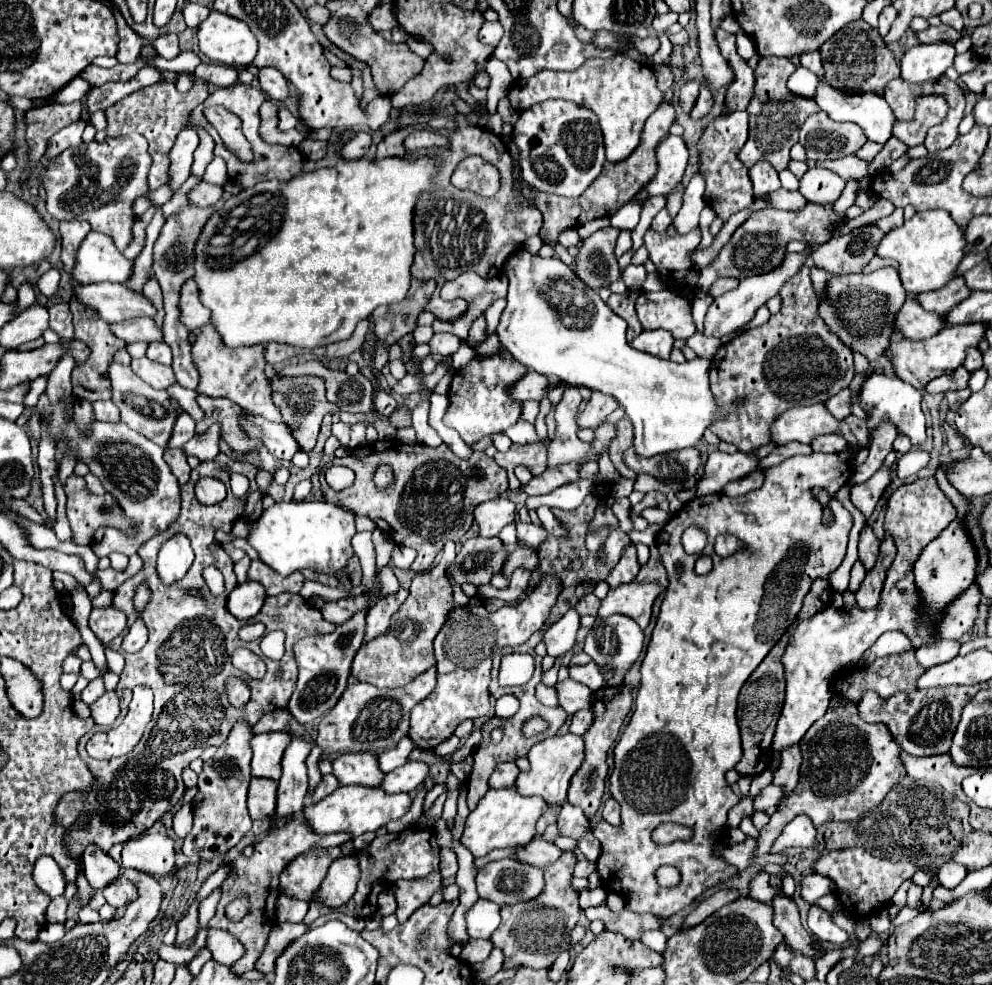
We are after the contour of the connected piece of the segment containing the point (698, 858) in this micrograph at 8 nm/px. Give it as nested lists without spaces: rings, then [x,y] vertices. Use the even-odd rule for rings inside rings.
[[[839,454],[793,456],[779,466],[767,468],[763,486],[745,496],[729,498],[725,494],[711,494],[693,498],[677,514],[673,514],[657,534],[657,548],[669,574],[669,586],[665,589],[661,612],[641,662],[641,686],[635,700],[635,712],[619,744],[615,746],[615,768],[609,790],[611,796],[621,804],[621,826],[615,828],[607,822],[599,822],[593,828],[593,834],[601,842],[597,868],[603,878],[603,888],[629,896],[631,904],[627,904],[627,908],[633,912],[649,912],[657,918],[669,918],[671,914],[689,906],[705,890],[737,874],[735,866],[713,854],[717,840],[711,838],[715,830],[725,826],[727,812],[739,802],[739,796],[725,780],[725,772],[731,770],[743,756],[735,716],[737,696],[751,672],[763,662],[769,650],[797,618],[811,584],[817,578],[829,578],[829,574],[843,562],[853,516],[837,498],[833,498],[829,502],[833,522],[825,526],[823,506],[813,498],[811,486],[825,486],[831,494],[835,494],[845,484],[849,484],[851,470],[853,462],[841,460]],[[687,526],[697,526],[707,534],[707,546],[703,548],[703,554],[711,556],[713,570],[705,576],[699,576],[694,571],[697,554],[687,554],[683,550],[681,534]],[[717,534],[733,534],[745,544],[745,548],[727,558],[721,558],[714,550]],[[665,822],[689,826],[695,830],[695,836],[687,842],[677,840],[669,846],[657,846],[651,840],[651,832]],[[663,864],[673,864],[681,872],[678,885],[662,887],[657,884],[655,872]]]

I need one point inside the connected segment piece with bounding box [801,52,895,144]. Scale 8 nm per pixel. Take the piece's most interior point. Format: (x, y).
(870, 111)

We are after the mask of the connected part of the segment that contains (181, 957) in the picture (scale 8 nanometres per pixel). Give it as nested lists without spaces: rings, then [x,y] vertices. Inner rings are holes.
[[[199,928],[199,934],[197,934],[197,940],[191,948],[185,948],[185,946],[165,946],[161,944],[159,946],[159,958],[167,960],[167,962],[173,962],[173,964],[187,964],[207,942],[207,930],[205,928]]]

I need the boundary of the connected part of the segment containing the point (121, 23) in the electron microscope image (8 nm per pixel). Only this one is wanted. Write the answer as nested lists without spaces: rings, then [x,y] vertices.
[[[117,14],[117,26],[119,26],[119,50],[117,50],[117,60],[121,64],[127,64],[127,62],[135,62],[143,50],[143,38],[139,38],[139,34],[135,34],[135,30],[131,30],[123,16]]]

